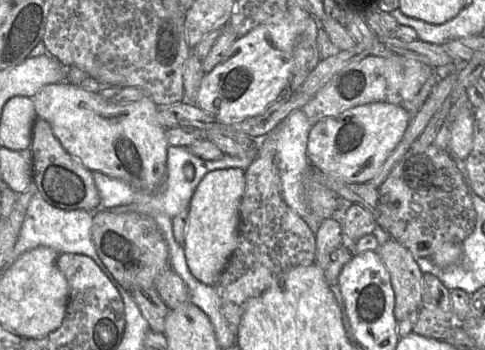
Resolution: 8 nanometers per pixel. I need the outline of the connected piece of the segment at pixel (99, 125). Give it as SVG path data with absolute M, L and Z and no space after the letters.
M65 82L48 84L32 97L38 118L48 121L63 147L86 168L104 173L128 183L132 188L146 193L157 193L167 180L167 129L157 120L158 105L149 97L126 104L115 104L82 86Z

